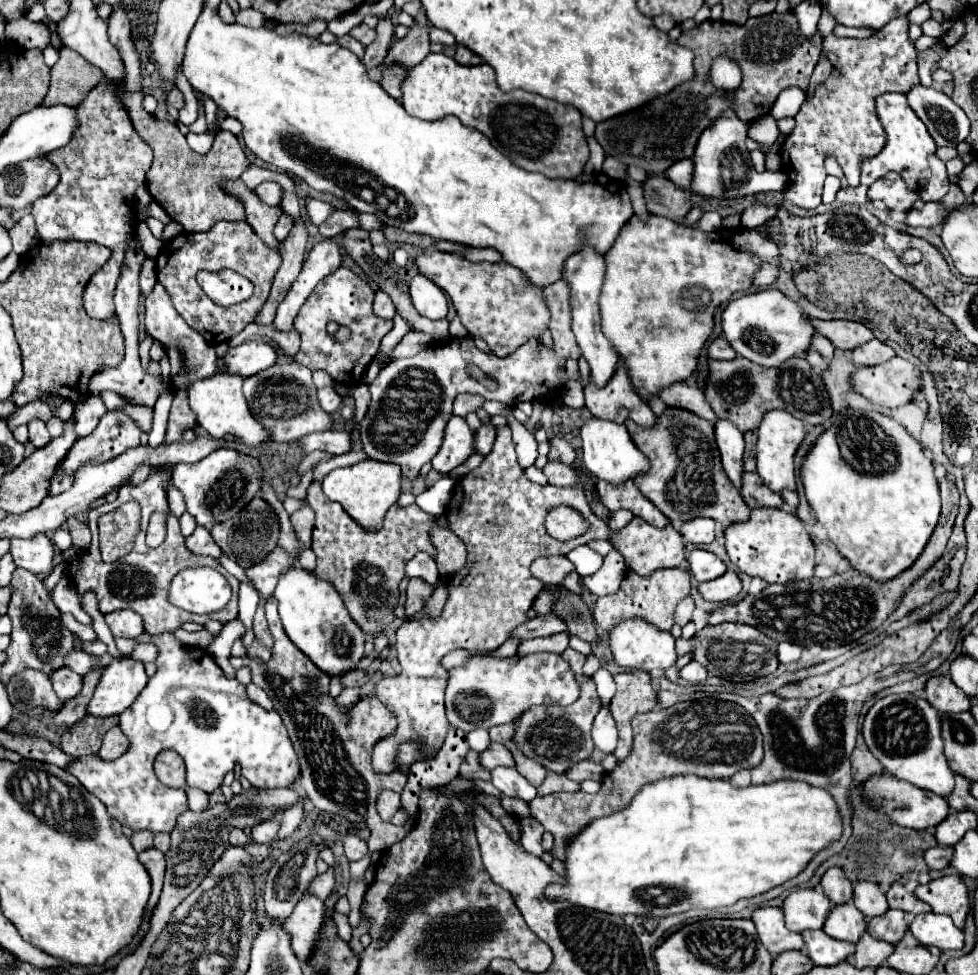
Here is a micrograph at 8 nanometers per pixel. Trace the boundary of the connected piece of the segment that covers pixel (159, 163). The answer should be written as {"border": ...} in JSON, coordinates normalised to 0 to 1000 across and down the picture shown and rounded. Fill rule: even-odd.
{"border":[[[145,94],[127,96],[127,107],[133,115],[137,133],[157,154],[157,166],[155,166],[155,172],[151,174],[149,191],[151,191],[151,185],[153,185],[153,191],[151,191],[153,199],[174,219],[174,224],[178,228],[186,230],[186,234],[192,236],[192,238],[207,238],[207,236],[217,234],[225,226],[247,228],[252,224],[247,209],[225,193],[227,185],[245,183],[249,172],[256,170],[254,162],[252,162],[252,168],[249,168],[249,154],[247,154],[243,142],[237,135],[225,133],[221,137],[221,144],[219,144],[215,156],[200,158],[190,148],[188,139],[180,131],[180,127],[157,123],[145,111]]]}

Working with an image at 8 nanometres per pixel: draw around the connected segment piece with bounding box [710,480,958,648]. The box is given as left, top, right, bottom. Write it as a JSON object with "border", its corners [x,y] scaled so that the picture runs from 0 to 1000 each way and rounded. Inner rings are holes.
{"border":[[[965,492],[961,496],[961,509],[963,509],[963,525],[955,542],[955,548],[951,550],[939,574],[930,583],[920,587],[916,593],[900,597],[890,591],[883,591],[873,583],[867,583],[865,587],[853,589],[845,595],[826,593],[804,599],[787,599],[773,611],[763,611],[755,619],[746,619],[736,626],[730,626],[726,630],[726,640],[759,638],[775,644],[779,650],[783,650],[793,658],[810,658],[818,663],[836,661],[843,665],[853,665],[875,658],[883,650],[896,646],[916,626],[926,605],[930,605],[930,601],[939,593],[943,593],[945,587],[963,570],[980,525],[980,503],[973,492]]]}

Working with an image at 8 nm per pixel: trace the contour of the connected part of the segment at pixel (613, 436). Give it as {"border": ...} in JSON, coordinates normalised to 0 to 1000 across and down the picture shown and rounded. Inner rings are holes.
{"border":[[[603,427],[593,437],[593,447],[595,447],[595,462],[597,462],[597,470],[595,470],[597,480],[605,488],[616,490],[626,496],[636,496],[636,492],[648,490],[652,484],[661,484],[661,480],[663,480],[661,470],[648,457],[648,453],[640,441],[640,435],[630,435],[626,431],[616,431],[616,429]]]}

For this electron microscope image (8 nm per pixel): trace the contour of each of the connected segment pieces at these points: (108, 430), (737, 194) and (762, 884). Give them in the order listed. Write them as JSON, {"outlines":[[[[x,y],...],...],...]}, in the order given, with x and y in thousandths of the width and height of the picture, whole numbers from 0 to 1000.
{"outlines":[[[[117,421],[117,423],[110,423],[108,427],[104,427],[102,435],[98,437],[98,441],[86,449],[80,449],[74,459],[70,462],[70,466],[65,468],[65,472],[61,474],[61,484],[65,486],[76,486],[80,480],[88,478],[88,476],[102,476],[102,474],[108,474],[108,472],[115,472],[117,468],[123,468],[129,459],[135,459],[135,457],[141,457],[143,455],[143,439],[137,435],[137,431],[133,427],[129,427],[127,423],[123,421]]],[[[742,113],[728,129],[724,129],[714,142],[708,166],[710,181],[706,187],[708,199],[714,199],[724,205],[751,205],[777,197],[802,197],[804,195],[804,178],[802,176],[773,176],[767,164],[767,156],[763,152],[765,127],[755,123],[748,113]]],[[[710,794],[703,796],[687,796],[677,798],[671,802],[665,802],[656,806],[656,810],[646,818],[646,823],[632,833],[626,833],[624,837],[607,839],[601,847],[597,847],[589,857],[581,859],[577,868],[577,907],[564,905],[558,909],[558,921],[562,923],[581,923],[589,929],[611,933],[611,935],[624,935],[630,939],[650,937],[650,939],[685,939],[695,937],[708,931],[734,931],[734,929],[748,929],[757,921],[767,921],[779,915],[785,915],[791,909],[802,907],[804,903],[812,901],[822,892],[822,888],[830,882],[830,878],[847,868],[847,864],[855,862],[861,855],[861,845],[857,839],[855,823],[845,810],[832,808],[824,802],[812,802],[812,800],[798,800],[791,804],[779,804],[779,806],[765,806],[765,808],[753,808],[742,800],[724,800]]]]}

